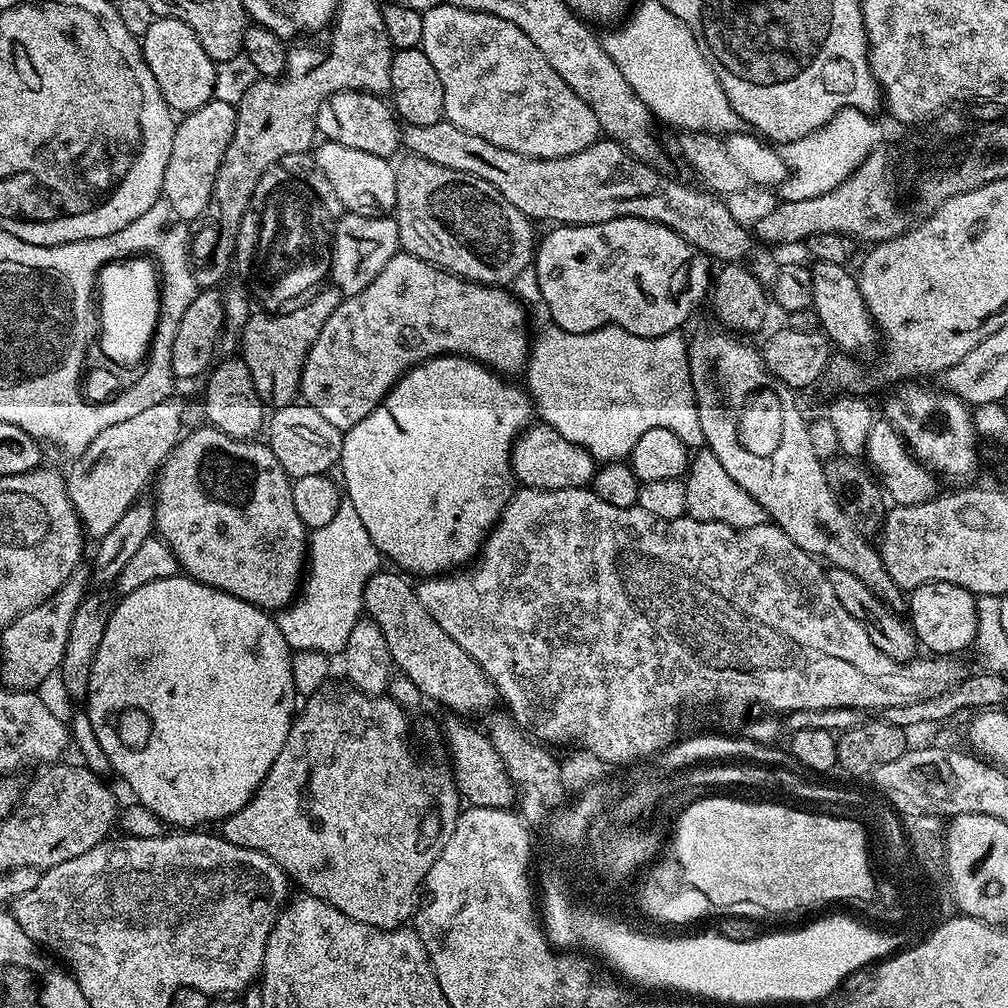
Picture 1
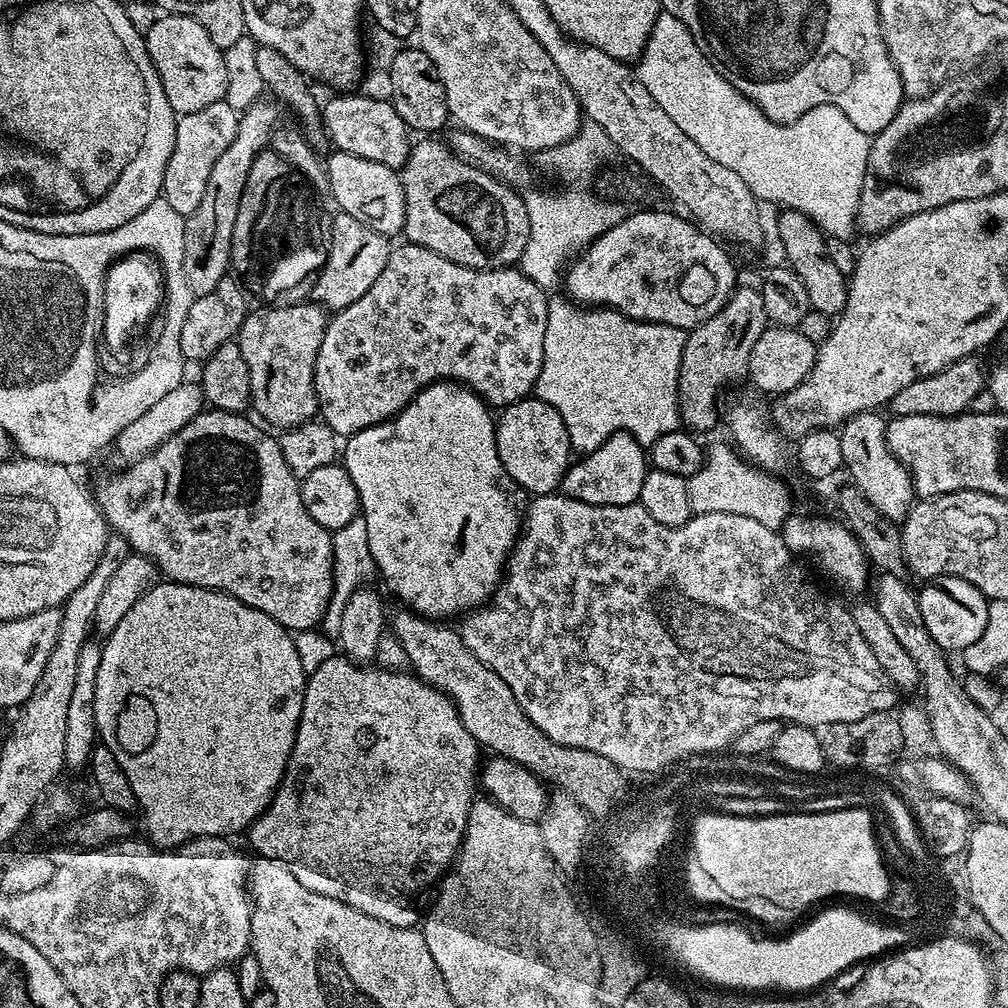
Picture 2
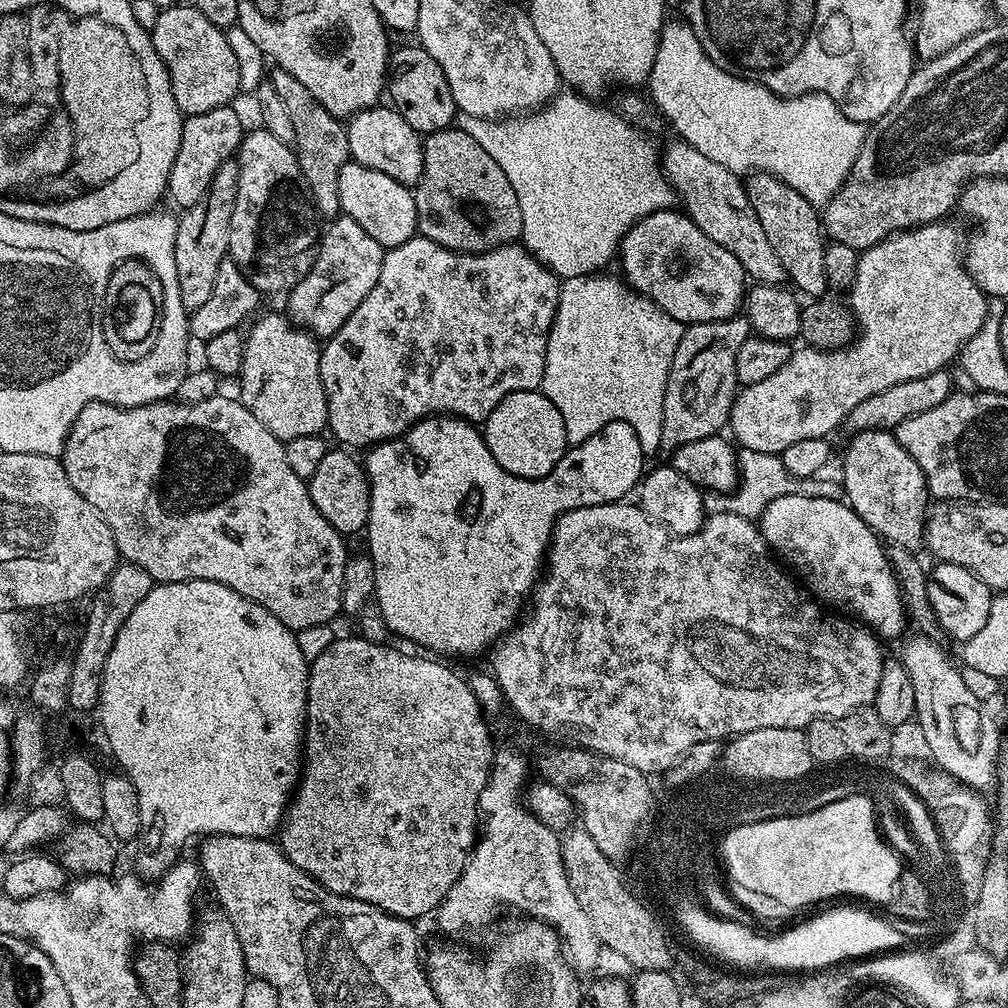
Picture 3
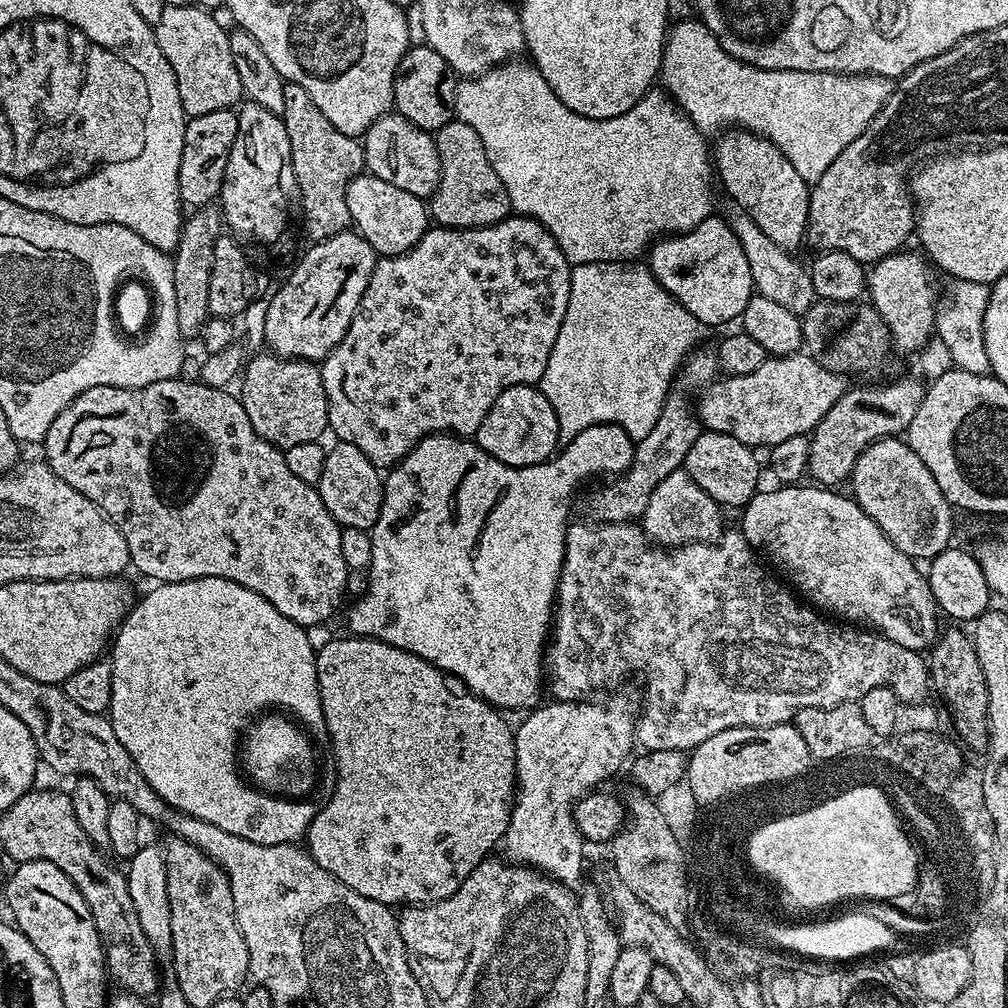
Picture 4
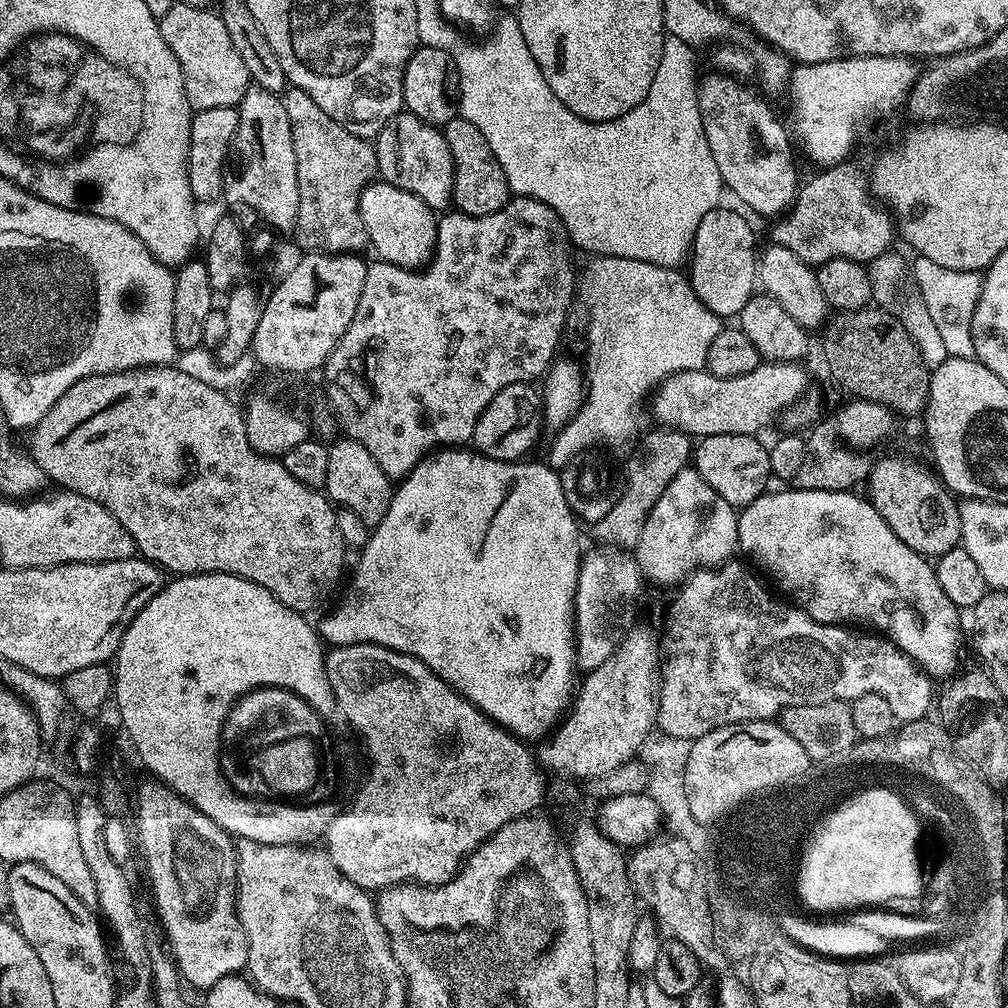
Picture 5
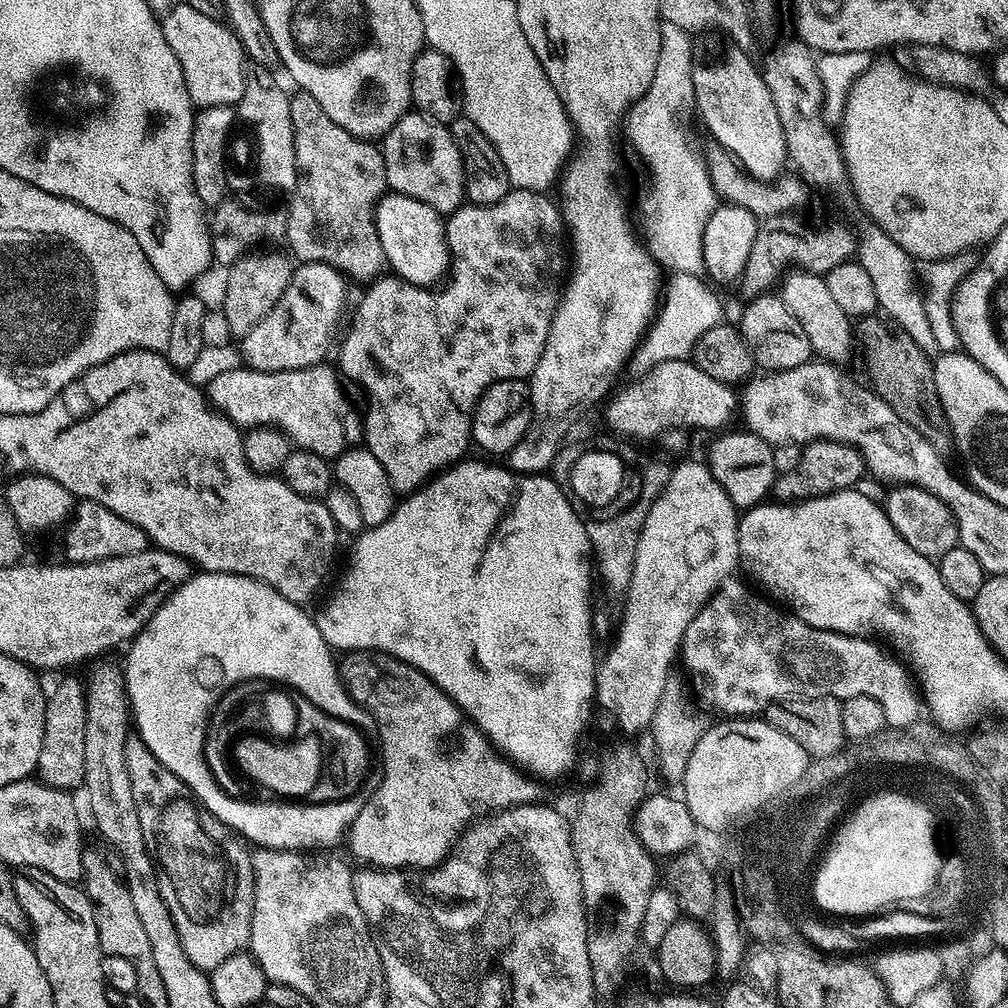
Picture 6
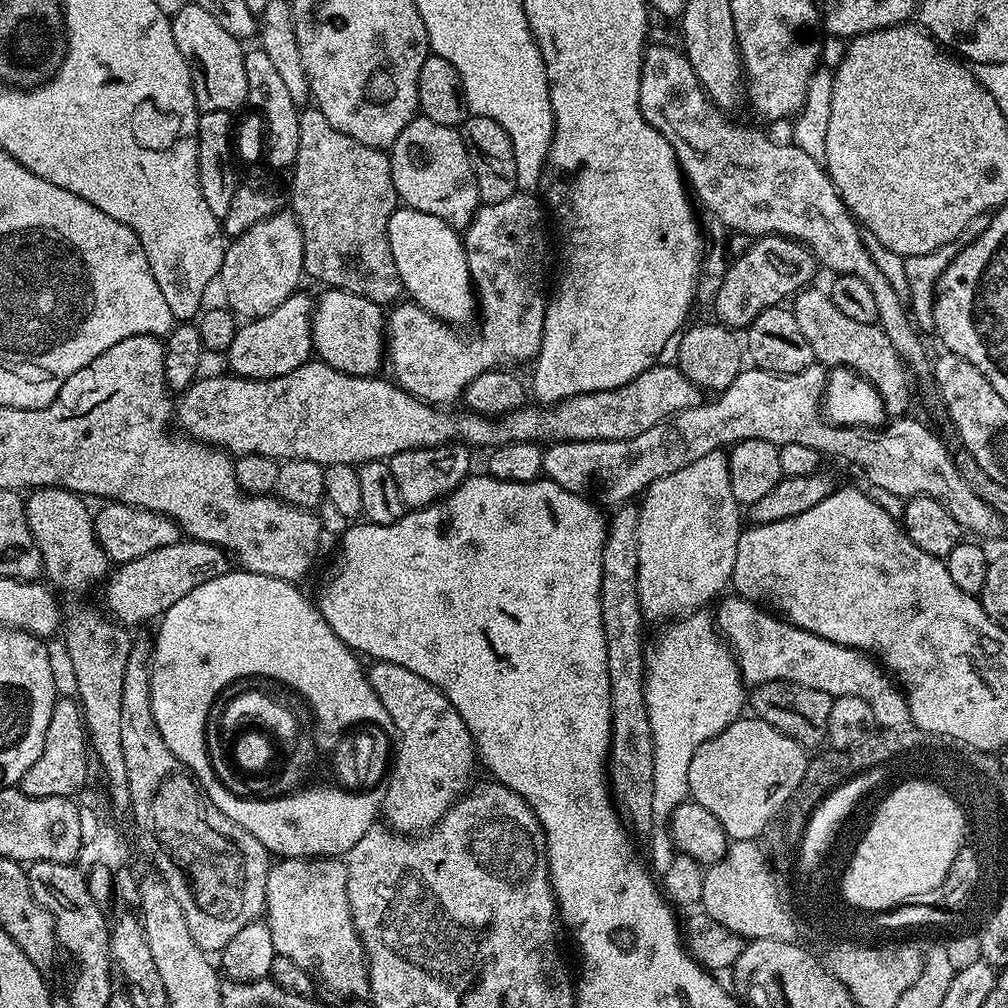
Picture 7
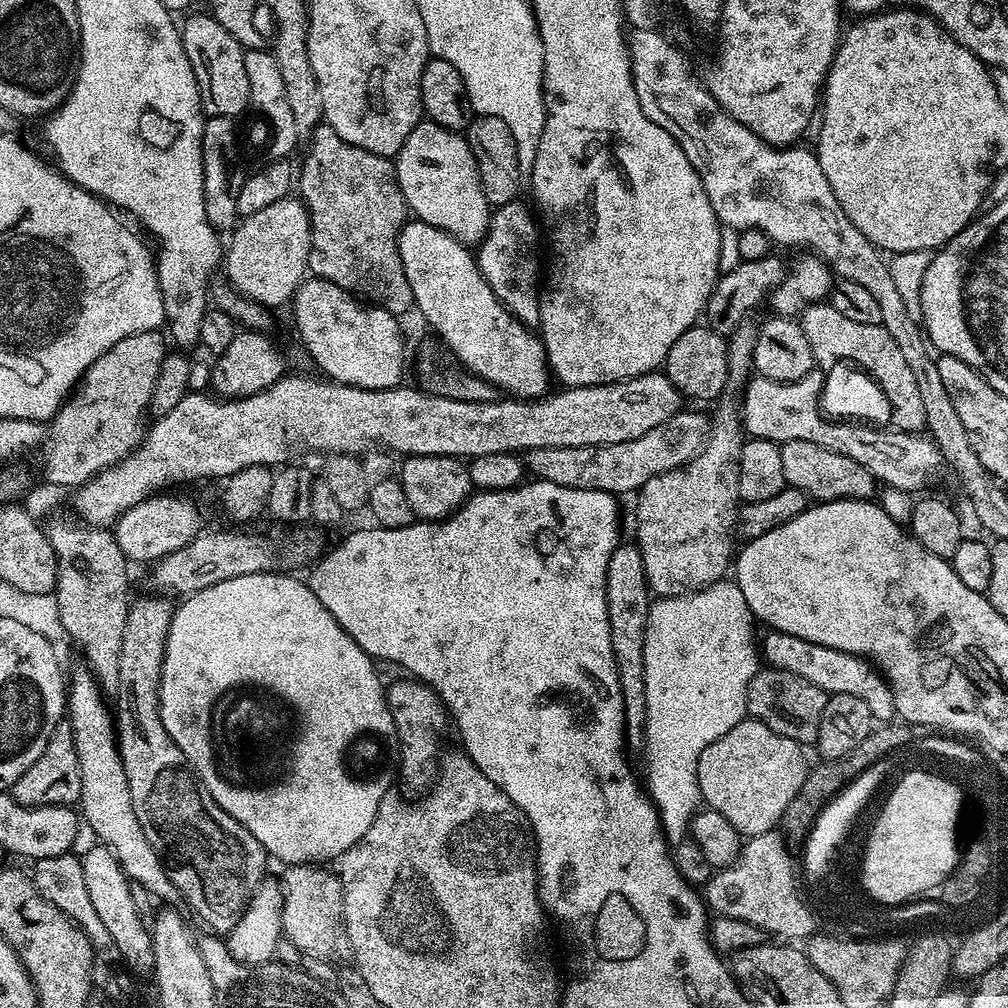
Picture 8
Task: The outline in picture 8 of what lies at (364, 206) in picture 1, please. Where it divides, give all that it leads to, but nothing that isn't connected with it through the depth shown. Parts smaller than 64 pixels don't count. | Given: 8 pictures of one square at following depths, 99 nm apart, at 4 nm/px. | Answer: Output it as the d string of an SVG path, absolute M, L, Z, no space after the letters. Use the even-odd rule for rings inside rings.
M412 218L400 231L398 250L402 258L402 270L406 270L406 282L410 282L415 311L424 315L425 322L441 336L437 337L459 363L512 398L534 400L549 391L550 369L544 341L529 325L513 316L508 305L496 297L494 290L490 290L486 278L480 273L475 255L465 245L460 244L450 233Z

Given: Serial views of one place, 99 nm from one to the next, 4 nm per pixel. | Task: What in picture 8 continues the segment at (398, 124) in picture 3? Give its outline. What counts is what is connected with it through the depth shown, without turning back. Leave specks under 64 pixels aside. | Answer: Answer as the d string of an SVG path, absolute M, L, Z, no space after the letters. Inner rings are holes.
M422 118L418 122L418 126L414 126L414 130L410 130L410 138L406 138L406 142L402 142L402 150L394 157L394 163L398 186L406 198L409 213L415 219L450 233L462 245L479 245L488 232L493 209L482 190L474 154L470 150L467 139L461 133L451 132L435 124L433 120Z

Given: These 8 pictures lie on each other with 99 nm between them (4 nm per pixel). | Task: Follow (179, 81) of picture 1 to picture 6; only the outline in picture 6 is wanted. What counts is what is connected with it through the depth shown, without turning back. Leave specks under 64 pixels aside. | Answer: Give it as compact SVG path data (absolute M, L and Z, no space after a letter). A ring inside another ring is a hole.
M178 2L170 14L162 17L162 27L178 66L182 66L182 78L186 78L186 90L197 109L210 106L239 105L244 89L246 55L240 40L227 23L206 18L206 14Z

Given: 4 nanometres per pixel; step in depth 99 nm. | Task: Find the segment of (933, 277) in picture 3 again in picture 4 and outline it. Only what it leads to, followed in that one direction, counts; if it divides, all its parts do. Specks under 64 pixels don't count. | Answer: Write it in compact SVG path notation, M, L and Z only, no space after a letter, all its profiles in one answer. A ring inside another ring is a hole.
M908 251L893 252L892 255L871 265L866 292L869 297L872 295L872 307L880 311L880 317L892 331L893 345L899 351L901 348L904 352L916 354L933 339L938 295L936 296L936 288L932 285L933 269L929 261L919 251ZM813 356L769 358L751 374L720 378L709 384L699 393L698 415L707 431L730 434L730 438L738 438L753 449L767 450L785 438L812 433L845 390L845 377L826 370Z

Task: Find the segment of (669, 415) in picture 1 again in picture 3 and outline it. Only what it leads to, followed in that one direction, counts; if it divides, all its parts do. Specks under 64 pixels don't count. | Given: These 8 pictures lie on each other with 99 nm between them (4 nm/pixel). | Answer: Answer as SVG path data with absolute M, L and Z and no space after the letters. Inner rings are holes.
M608 274L575 276L561 283L558 310L552 329L548 331L544 377L539 391L558 406L558 414L562 414L562 422L566 422L569 445L586 442L600 432L602 426L621 420L634 426L642 450L652 454L661 449L666 378L670 374L674 350L678 350L678 342L682 342L685 325L660 309L649 297L629 287L619 275L604 275Z

